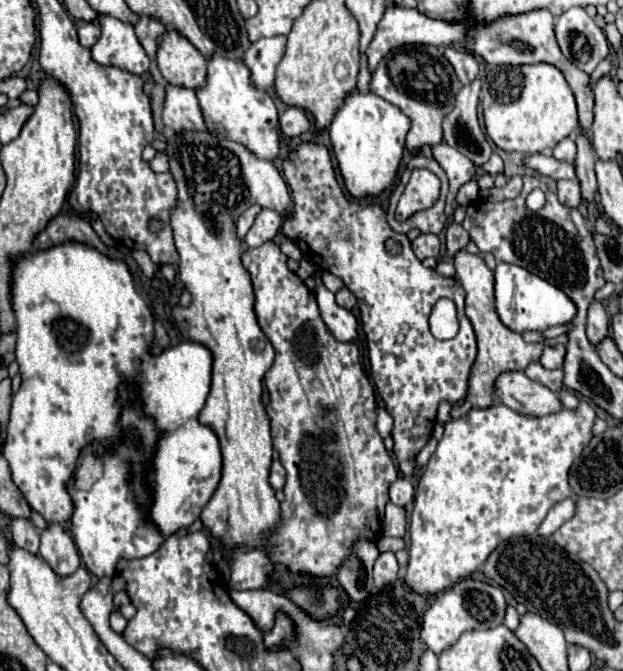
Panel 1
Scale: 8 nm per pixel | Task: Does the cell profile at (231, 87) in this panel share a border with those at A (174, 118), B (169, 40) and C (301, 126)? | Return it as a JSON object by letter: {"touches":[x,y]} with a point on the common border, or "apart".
{"A":{"touches":[200,110]},"B":{"touches":[205,76]},"C":{"touches":[278,123]}}

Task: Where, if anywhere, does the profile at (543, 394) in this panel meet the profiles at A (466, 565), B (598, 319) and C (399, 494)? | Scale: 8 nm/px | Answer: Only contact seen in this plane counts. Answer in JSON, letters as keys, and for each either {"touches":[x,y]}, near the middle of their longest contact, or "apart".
{"A":{"touches":[522,412]},"B":"apart","C":"apart"}

